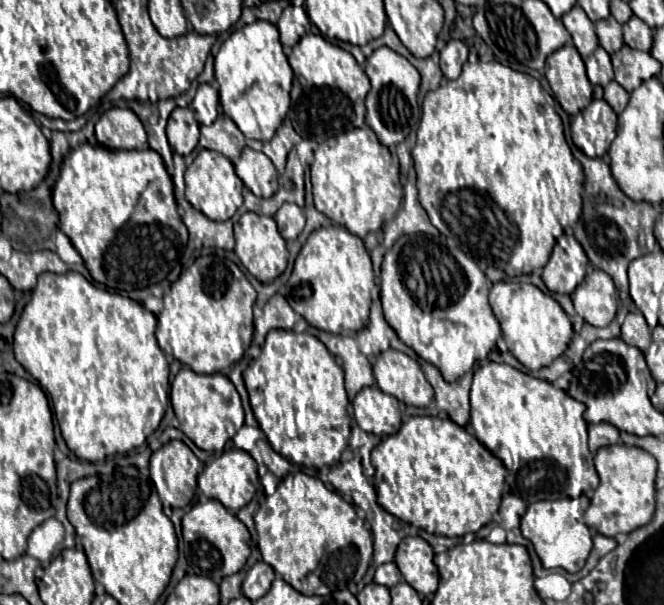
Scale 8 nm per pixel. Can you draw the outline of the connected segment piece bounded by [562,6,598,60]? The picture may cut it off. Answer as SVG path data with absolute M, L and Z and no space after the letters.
M574 6L570 12L566 12L562 16L562 22L564 22L566 30L572 34L574 46L578 48L580 56L584 60L590 58L594 54L594 50L598 48L598 38L594 32L594 24L584 14L584 10L580 10L580 6Z

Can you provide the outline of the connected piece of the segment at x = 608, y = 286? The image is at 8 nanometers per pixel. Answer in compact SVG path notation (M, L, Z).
M592 270L572 294L576 312L592 326L608 326L618 308L618 292L604 270Z

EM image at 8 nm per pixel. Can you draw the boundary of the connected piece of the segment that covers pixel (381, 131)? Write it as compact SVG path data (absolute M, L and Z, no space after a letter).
M382 46L374 50L366 58L366 76L370 78L370 92L366 96L366 124L376 132L378 140L384 146L400 144L418 124L420 120L420 108L418 108L418 86L420 86L420 74L418 70L400 54L394 50Z

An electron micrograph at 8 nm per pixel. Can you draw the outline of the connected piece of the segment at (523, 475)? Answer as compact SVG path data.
M486 362L474 372L470 406L470 428L474 436L506 466L506 482L510 484L512 494L524 498L524 502L528 504L568 496L578 498L582 494L588 498L592 496L592 492L598 486L598 474L592 462L592 454L588 450L588 424L584 420L586 406L582 402L574 400L570 394L552 386L550 382L532 378L508 364Z

